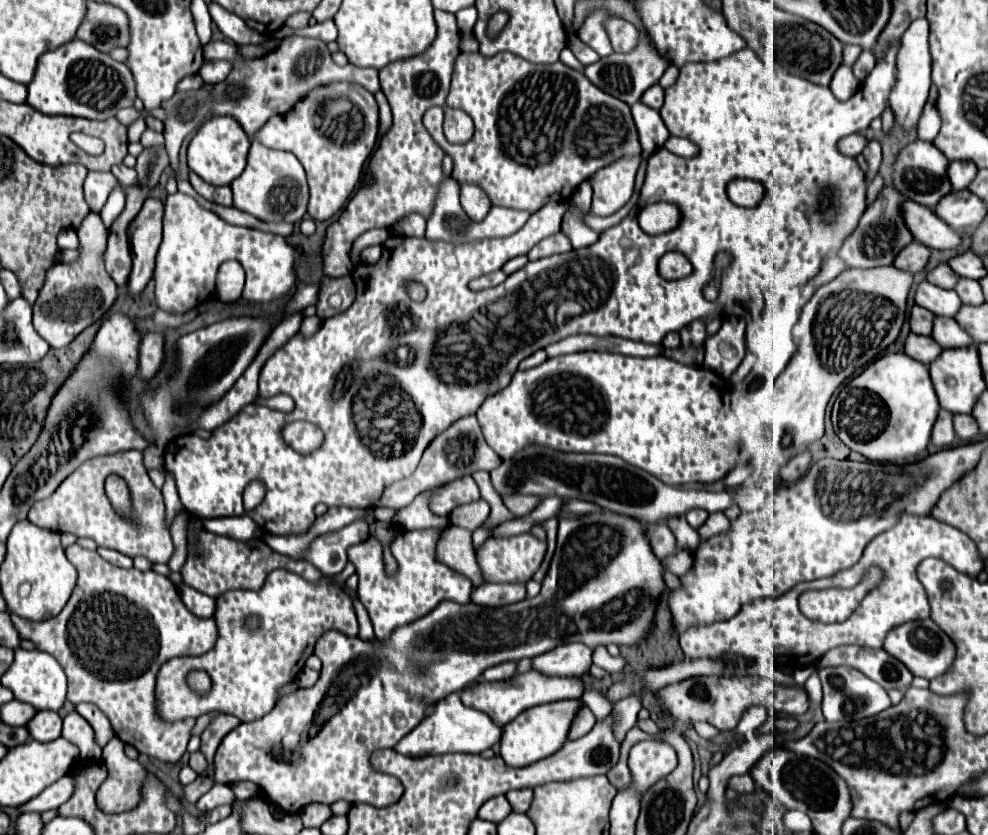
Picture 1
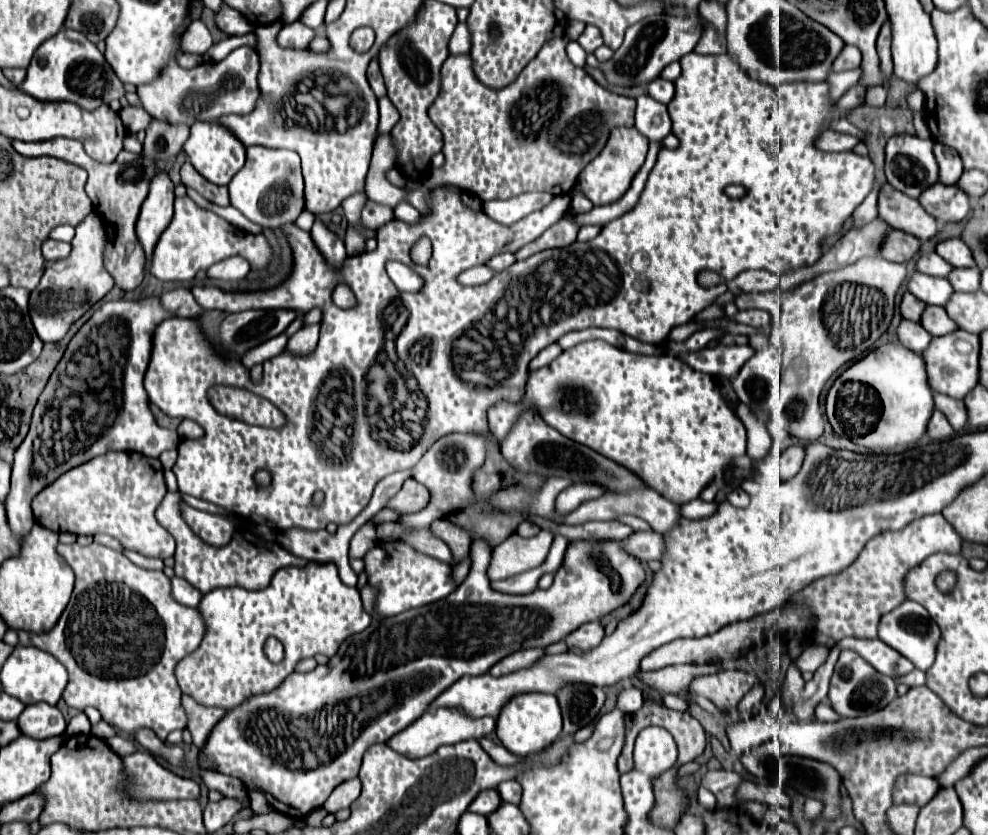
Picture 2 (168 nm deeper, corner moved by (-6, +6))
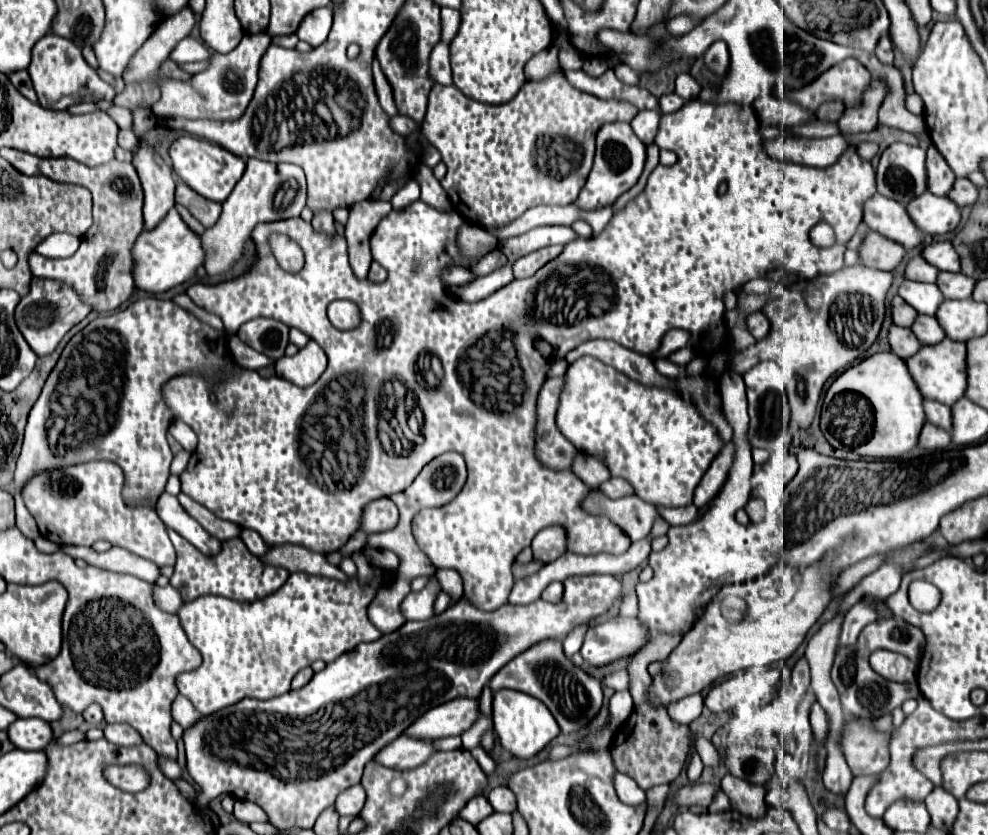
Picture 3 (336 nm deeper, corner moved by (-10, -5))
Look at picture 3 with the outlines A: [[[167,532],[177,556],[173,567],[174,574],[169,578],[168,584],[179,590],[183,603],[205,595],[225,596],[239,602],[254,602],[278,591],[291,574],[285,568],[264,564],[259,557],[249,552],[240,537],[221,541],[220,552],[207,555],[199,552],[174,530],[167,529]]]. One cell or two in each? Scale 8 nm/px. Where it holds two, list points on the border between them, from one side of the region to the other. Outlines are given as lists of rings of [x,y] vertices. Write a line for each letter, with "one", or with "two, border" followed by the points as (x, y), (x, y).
A: one

